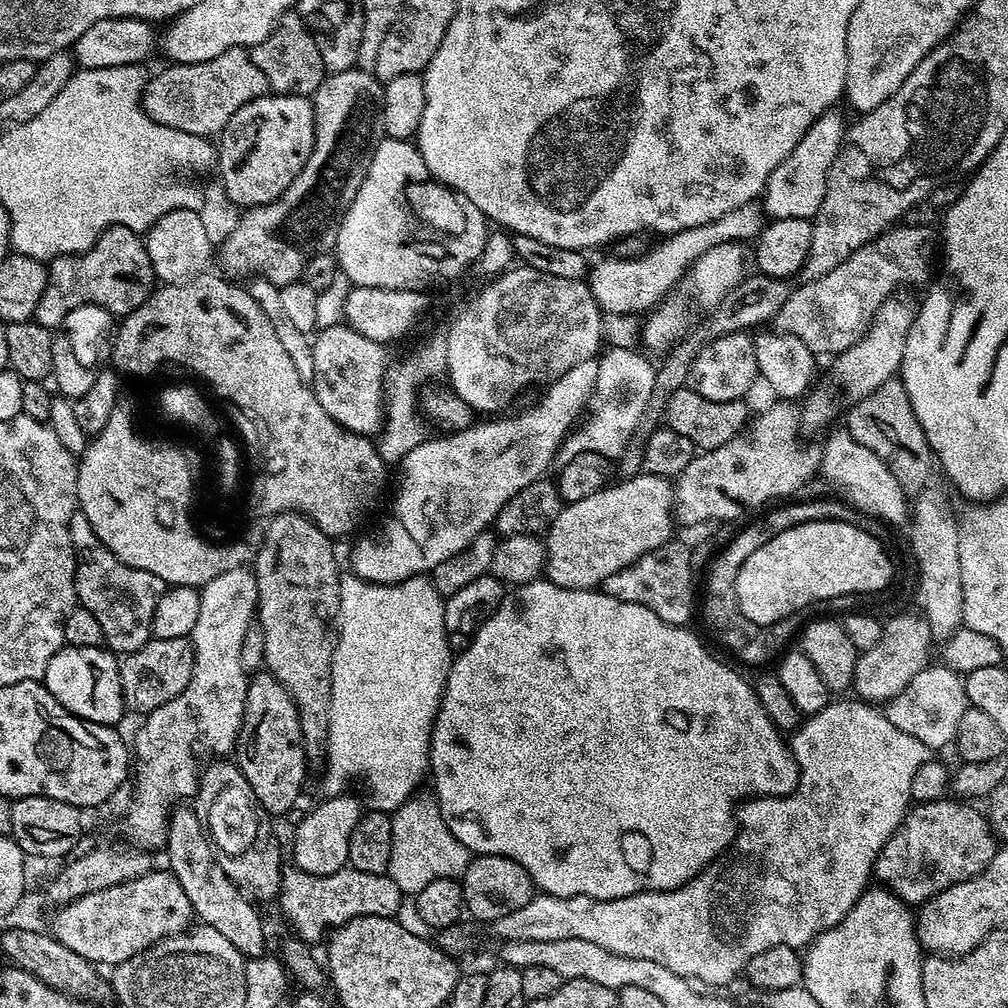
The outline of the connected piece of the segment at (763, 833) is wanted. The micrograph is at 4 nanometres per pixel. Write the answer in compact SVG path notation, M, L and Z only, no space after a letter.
M848 698L833 699L822 711L807 717L791 733L792 756L800 767L800 783L796 791L791 796L756 796L743 801L738 808L736 839L732 841L732 847L727 855L709 864L681 888L675 888L669 892L639 892L636 896L628 896L628 904L608 902L608 908L620 908L620 912L624 912L624 916L620 916L616 924L608 924L608 928L616 928L616 932L608 932L608 950L619 956L646 958L650 962L658 962L658 966L666 966L666 970L674 974L685 978L690 976L702 978L702 982L716 986L716 984L730 983L739 972L741 975L747 969L750 958L754 958L754 954L762 954L762 950L770 950L779 944L785 944L797 950L803 949L820 933L830 930L838 922L842 922L842 918L846 918L846 914L858 902L864 889L869 887L875 862L884 844L898 830L899 824L909 812L912 800L911 783L914 782L918 768L933 759L934 750L926 746L926 742L918 742L918 738L896 729L894 722L890 722L890 718L879 707L859 698L844 699Z

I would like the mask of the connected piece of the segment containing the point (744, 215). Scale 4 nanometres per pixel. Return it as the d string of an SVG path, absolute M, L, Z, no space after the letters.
M750 203L738 206L738 210L730 210L730 214L722 214L722 218L714 222L671 233L667 238L661 239L664 241L657 248L650 249L645 256L636 256L633 260L604 260L590 272L593 298L608 314L613 312L616 316L632 316L635 312L647 313L661 303L660 296L670 291L678 280L685 279L688 269L698 258L702 258L716 246L745 242L744 240L755 241L761 227L761 209L755 203Z

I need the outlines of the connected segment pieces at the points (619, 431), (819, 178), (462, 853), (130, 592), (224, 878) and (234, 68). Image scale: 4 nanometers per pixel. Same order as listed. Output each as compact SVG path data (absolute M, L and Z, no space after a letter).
M614 346L603 351L599 378L595 391L606 398L596 406L590 418L589 451L600 453L609 460L623 456L628 442L641 423L642 414L654 388L656 368L636 351L624 346Z
M829 110L806 130L802 142L794 146L794 150L770 174L764 183L762 193L762 212L765 217L777 220L778 218L812 218L822 205L823 195L826 194L827 174L834 162L840 147L844 143L846 121Z
M413 795L395 812L392 818L392 853L386 875L405 894L415 894L422 886L435 880L454 880L463 877L468 869L470 853L466 846L446 826L440 805L431 795Z
M79 510L70 518L70 542L76 551L76 598L79 607L86 609L94 618L98 618L98 626L102 626L104 644L113 653L127 654L143 646L145 639L152 636L152 619L154 610L166 590L165 582L158 574L150 574L150 570L138 570L134 566L126 566L111 550L94 534L94 526Z
M173 807L168 818L167 852L167 867L186 892L195 919L218 930L218 934L227 938L245 958L265 955L264 920L256 913L253 901L223 872L216 860L212 841L209 840L201 819L191 807Z
M231 48L218 58L210 58L197 64L167 65L156 77L144 86L142 107L144 113L154 122L182 130L186 134L205 138L219 137L221 130L234 118L234 113L242 110L246 102L265 95L269 91L266 74L258 70L252 61L252 53L246 48Z

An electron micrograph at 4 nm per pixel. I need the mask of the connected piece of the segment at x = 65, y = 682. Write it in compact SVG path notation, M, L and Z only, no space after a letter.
M63 647L50 658L43 684L67 712L90 724L119 725L126 713L117 657L103 647Z

